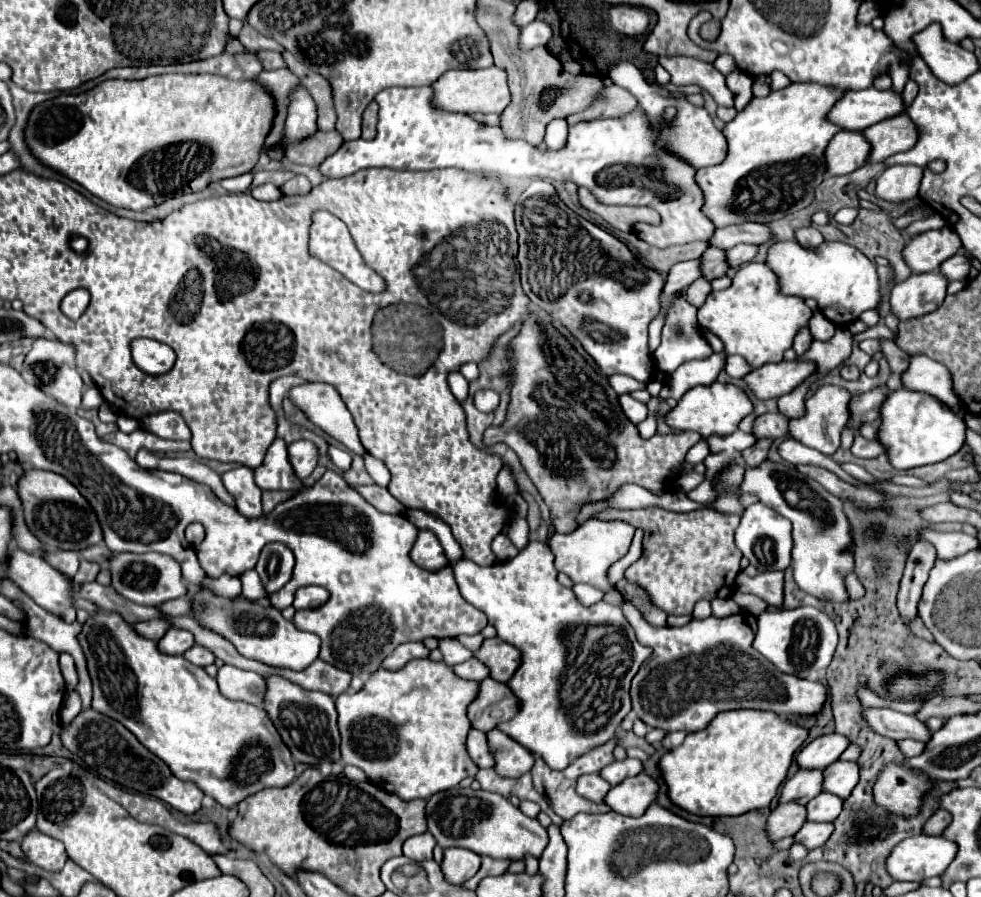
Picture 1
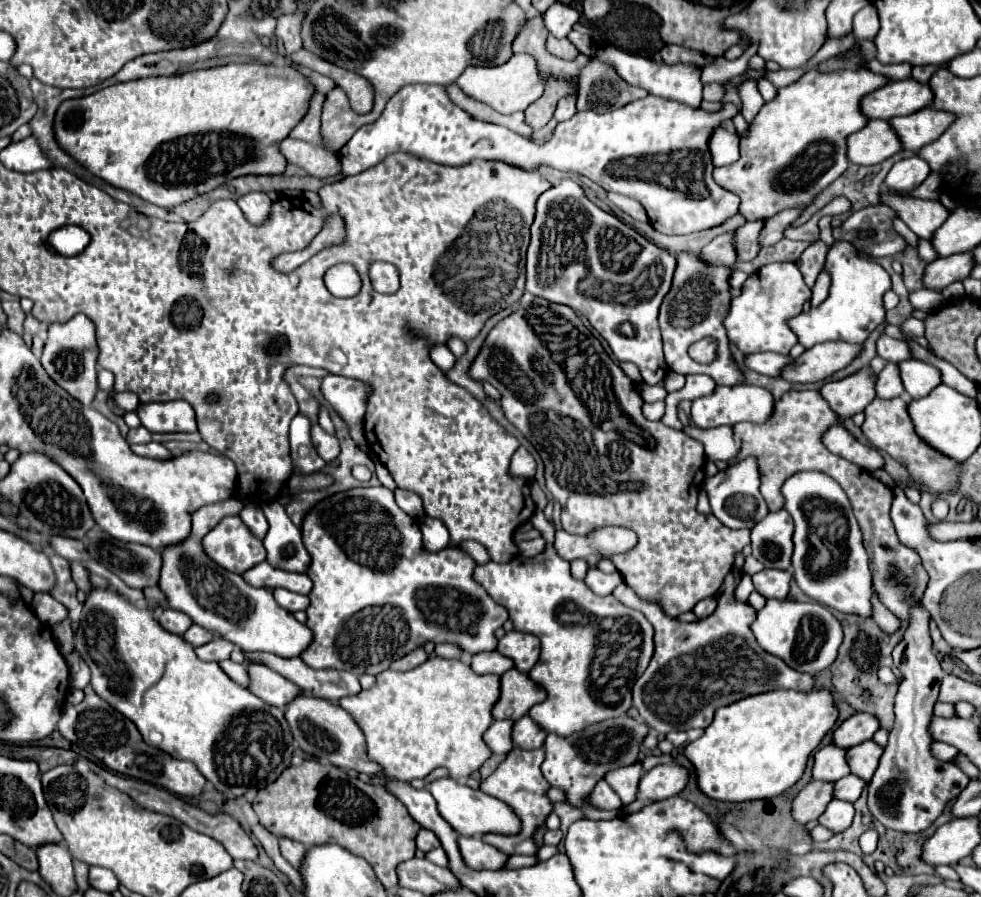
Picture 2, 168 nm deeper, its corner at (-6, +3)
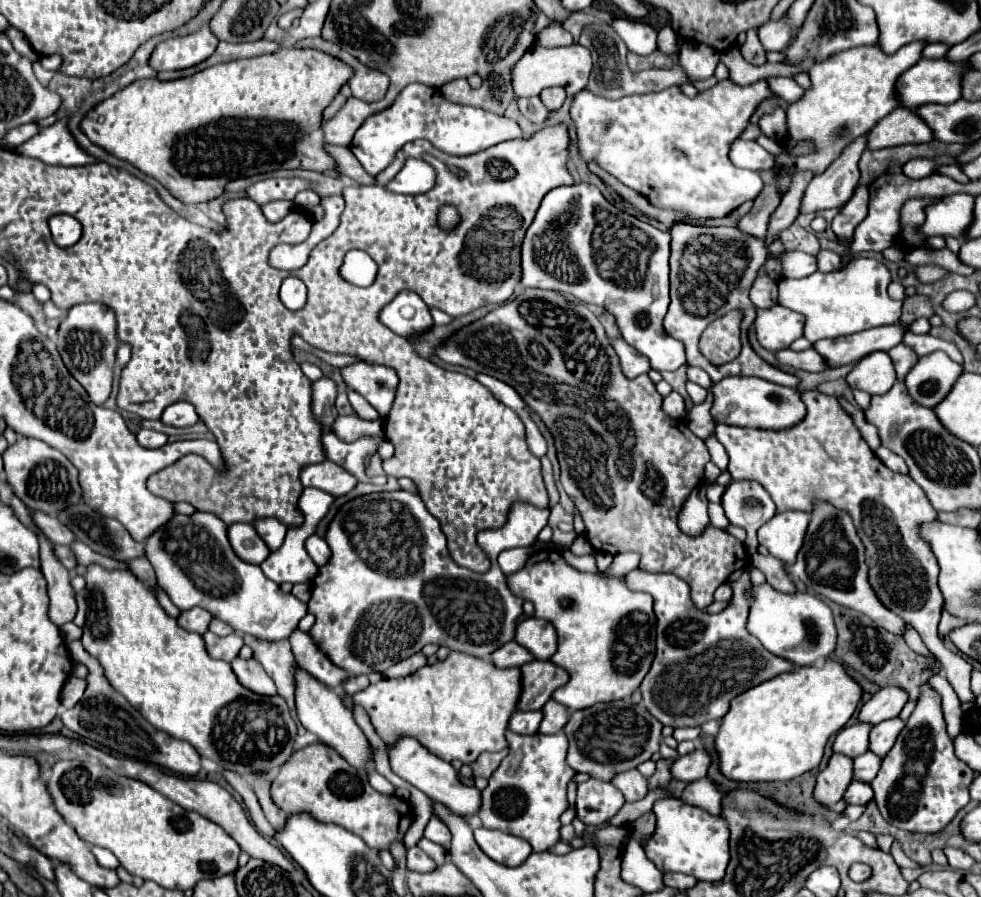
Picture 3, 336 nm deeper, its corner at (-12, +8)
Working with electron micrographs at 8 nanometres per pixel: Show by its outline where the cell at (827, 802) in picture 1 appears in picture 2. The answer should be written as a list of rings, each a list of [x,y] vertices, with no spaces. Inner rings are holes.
[[[848,774],[834,784],[834,798],[844,798],[848,802],[856,802],[860,798],[864,786],[866,786],[866,780],[862,780],[856,774]]]

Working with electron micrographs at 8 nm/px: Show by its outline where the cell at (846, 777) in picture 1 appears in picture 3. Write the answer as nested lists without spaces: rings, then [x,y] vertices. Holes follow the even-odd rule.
[[[898,717],[874,725],[872,731],[870,731],[870,745],[868,745],[868,749],[872,753],[878,753],[878,757],[884,757],[892,749],[892,745],[894,745],[898,733],[902,731],[902,727],[904,727],[904,721],[900,721]]]

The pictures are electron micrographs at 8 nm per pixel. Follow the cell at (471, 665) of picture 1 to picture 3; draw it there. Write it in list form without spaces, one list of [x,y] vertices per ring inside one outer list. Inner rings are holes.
[[[510,641],[492,653],[492,663],[502,669],[504,667],[522,667],[524,663],[530,663],[532,659],[534,659],[532,653],[526,651],[524,647],[520,647],[516,641]]]

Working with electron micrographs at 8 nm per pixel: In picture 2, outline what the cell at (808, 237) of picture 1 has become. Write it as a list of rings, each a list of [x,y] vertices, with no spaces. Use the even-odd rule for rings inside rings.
[[[822,240],[810,244],[810,246],[802,252],[802,256],[800,256],[800,272],[802,272],[804,282],[806,282],[808,288],[814,286],[816,276],[822,272],[824,260],[826,260],[826,252],[828,252],[828,246],[826,246]]]

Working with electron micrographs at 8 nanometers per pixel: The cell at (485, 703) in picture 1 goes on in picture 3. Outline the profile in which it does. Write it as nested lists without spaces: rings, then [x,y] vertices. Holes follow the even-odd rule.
[[[530,661],[520,667],[522,671],[522,693],[518,699],[518,711],[538,711],[552,697],[552,693],[568,681],[568,675],[562,673],[550,661]]]

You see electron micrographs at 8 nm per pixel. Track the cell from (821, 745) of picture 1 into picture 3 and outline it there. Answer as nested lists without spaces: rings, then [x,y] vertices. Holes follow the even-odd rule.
[[[898,687],[880,689],[868,703],[862,705],[862,709],[858,713],[858,721],[878,725],[886,719],[894,719],[894,717],[898,717],[898,713],[906,705],[906,701],[908,701],[908,695]]]

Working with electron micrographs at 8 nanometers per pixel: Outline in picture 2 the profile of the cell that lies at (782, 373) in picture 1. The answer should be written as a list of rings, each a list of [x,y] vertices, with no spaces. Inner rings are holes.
[[[844,340],[816,344],[804,350],[804,354],[796,358],[794,364],[788,366],[788,370],[784,370],[782,376],[790,382],[800,382],[800,384],[818,382],[846,368],[860,352],[862,344],[852,344]]]

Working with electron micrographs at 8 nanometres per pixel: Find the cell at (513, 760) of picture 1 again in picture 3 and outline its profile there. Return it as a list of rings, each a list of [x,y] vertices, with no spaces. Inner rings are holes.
[[[550,699],[542,707],[542,713],[544,713],[544,717],[542,717],[542,723],[538,727],[538,733],[546,733],[546,735],[558,733],[568,721],[568,711],[562,705],[558,705],[554,699]]]

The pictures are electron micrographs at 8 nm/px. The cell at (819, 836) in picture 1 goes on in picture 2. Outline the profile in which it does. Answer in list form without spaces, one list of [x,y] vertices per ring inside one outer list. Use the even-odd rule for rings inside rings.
[[[834,798],[828,804],[826,812],[818,818],[818,822],[822,826],[830,828],[832,832],[842,832],[842,830],[846,830],[852,824],[852,818],[854,818],[854,806],[850,802]]]

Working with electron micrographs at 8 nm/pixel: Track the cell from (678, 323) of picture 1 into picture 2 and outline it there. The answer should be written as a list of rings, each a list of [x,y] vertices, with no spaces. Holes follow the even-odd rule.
[[[680,252],[676,256],[672,288],[664,296],[664,302],[660,306],[660,316],[658,316],[660,330],[662,330],[662,342],[664,342],[664,356],[666,356],[666,364],[670,366],[670,370],[684,374],[684,376],[686,374],[708,374],[710,378],[716,380],[718,386],[722,384],[736,386],[746,380],[742,370],[738,368],[738,364],[734,362],[730,354],[726,328],[722,324],[724,318],[728,316],[730,298],[732,298],[730,296],[730,274],[732,274],[732,266],[718,266],[718,264],[704,262],[694,252]],[[704,336],[712,336],[718,340],[718,358],[708,366],[702,366],[688,356],[688,346]]]

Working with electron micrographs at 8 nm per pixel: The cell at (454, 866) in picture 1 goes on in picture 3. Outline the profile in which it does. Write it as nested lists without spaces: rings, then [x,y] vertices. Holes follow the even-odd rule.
[[[478,827],[474,829],[474,839],[478,847],[492,861],[502,863],[506,867],[518,867],[532,853],[532,847],[528,845],[528,841],[502,831],[490,831],[490,829]]]

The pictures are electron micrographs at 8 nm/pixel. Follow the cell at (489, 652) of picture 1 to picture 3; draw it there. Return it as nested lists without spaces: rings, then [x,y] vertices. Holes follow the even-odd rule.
[[[524,619],[516,627],[514,641],[528,649],[538,661],[548,661],[556,653],[556,631],[544,619]]]

